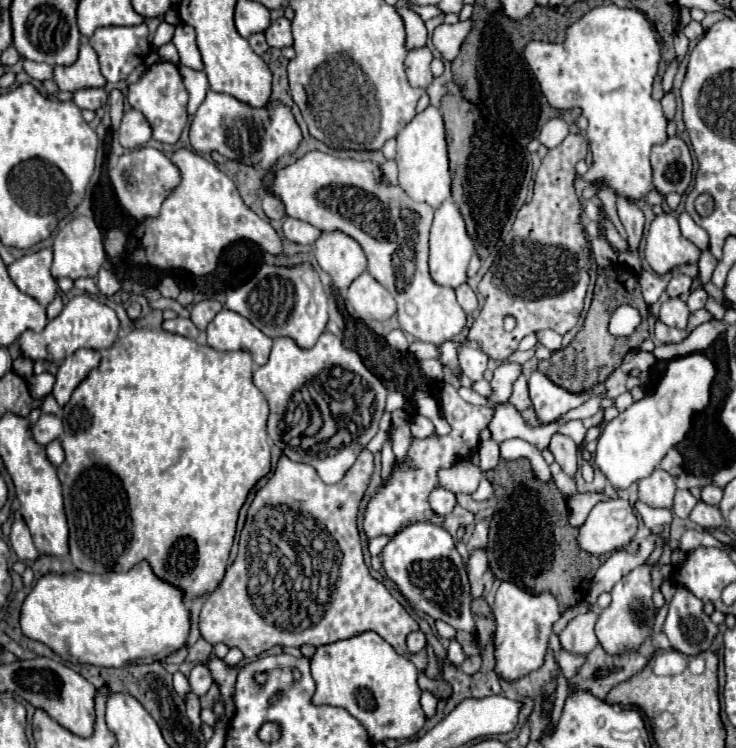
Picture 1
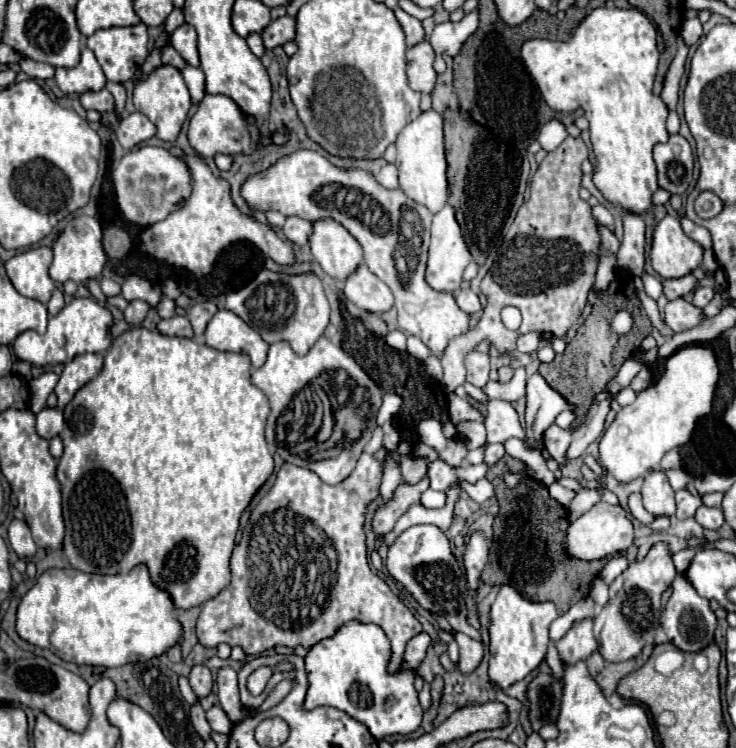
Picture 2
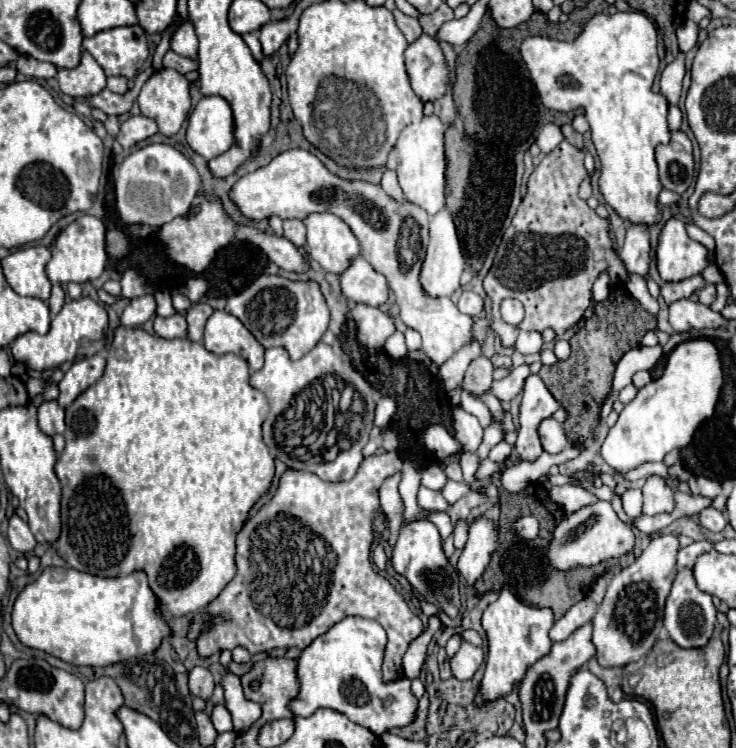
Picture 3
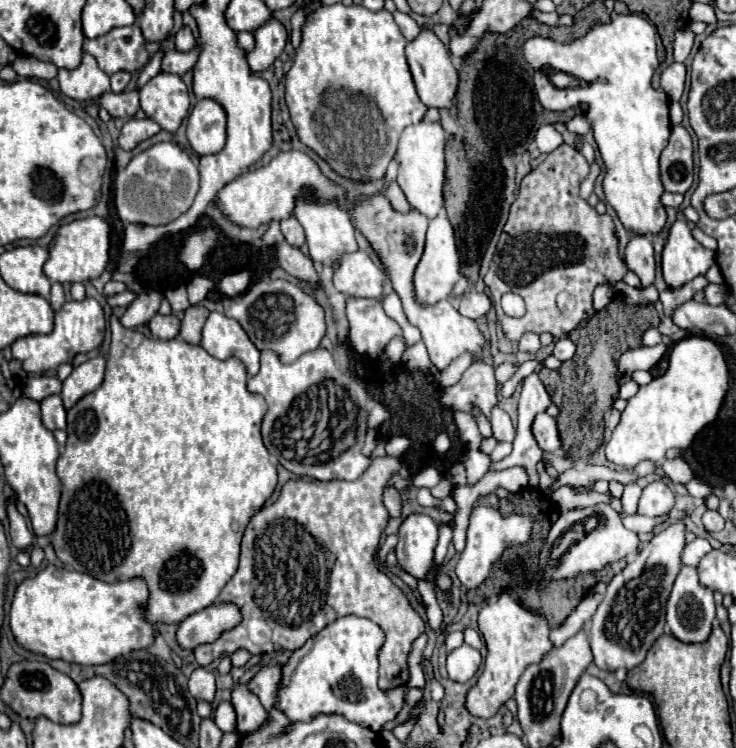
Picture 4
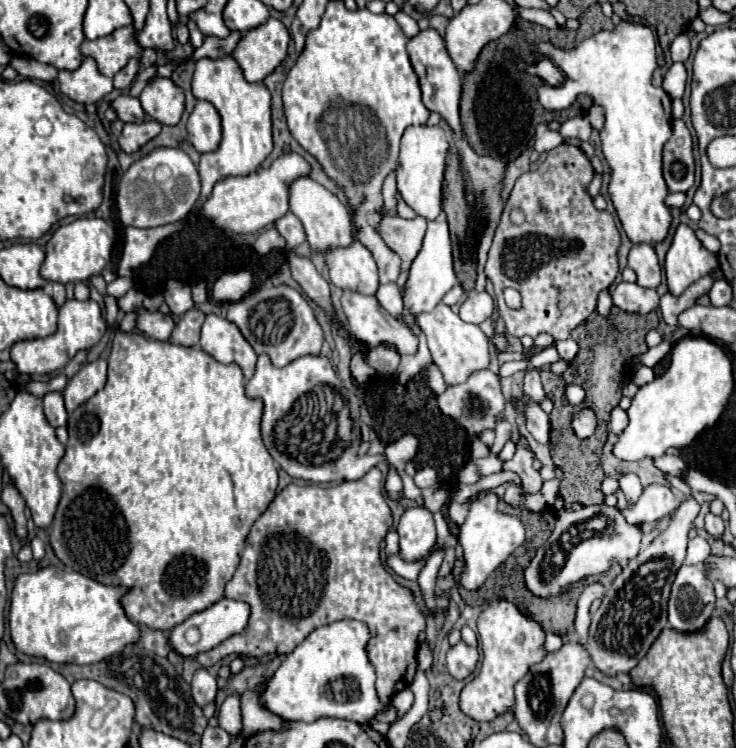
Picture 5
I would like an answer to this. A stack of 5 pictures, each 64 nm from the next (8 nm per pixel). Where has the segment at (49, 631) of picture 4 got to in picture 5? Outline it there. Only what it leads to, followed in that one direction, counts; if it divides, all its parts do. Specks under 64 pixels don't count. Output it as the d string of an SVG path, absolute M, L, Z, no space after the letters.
M46 566L32 574L22 574L16 578L16 584L12 590L10 614L8 614L12 642L24 654L46 658L58 664L102 662L108 656L122 652L128 644L134 644L140 640L140 626L126 616L124 606L120 602L124 594L128 594L126 586L106 586L80 572L60 570L56 566Z

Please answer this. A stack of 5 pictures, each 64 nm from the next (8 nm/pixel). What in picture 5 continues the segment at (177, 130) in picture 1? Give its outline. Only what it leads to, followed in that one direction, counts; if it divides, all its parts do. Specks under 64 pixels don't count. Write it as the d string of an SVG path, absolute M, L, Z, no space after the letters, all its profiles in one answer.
M156 76L142 90L140 102L142 102L144 112L152 120L164 126L176 126L184 114L186 96L184 96L184 90L176 86L170 78Z

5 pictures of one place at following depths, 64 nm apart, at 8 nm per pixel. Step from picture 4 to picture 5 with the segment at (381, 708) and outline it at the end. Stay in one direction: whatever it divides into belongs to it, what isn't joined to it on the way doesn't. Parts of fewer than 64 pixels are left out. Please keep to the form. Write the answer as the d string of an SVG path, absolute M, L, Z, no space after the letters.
M338 620L318 628L292 654L286 656L282 666L268 680L266 692L260 696L262 704L284 720L312 722L324 716L334 716L334 718L346 718L358 724L370 724L376 718L376 714L386 712L386 704L382 704L382 700L376 694L376 688L374 688L376 672L366 652L370 638L372 638L372 632L368 624L360 620Z

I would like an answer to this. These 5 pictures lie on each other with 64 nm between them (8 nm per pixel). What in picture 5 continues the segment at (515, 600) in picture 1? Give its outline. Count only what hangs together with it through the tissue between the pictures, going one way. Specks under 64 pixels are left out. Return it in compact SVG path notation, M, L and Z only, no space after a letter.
M496 600L490 602L480 618L478 632L482 638L484 658L482 668L474 680L470 680L460 696L460 708L464 714L478 722L490 722L514 706L514 684L528 672L532 664L538 664L548 652L544 650L544 628L522 614L512 602Z

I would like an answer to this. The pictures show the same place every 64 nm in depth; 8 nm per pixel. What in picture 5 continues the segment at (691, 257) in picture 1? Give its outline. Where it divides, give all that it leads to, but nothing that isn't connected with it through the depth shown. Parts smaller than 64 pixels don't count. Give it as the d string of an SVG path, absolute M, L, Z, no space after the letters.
M680 224L674 232L672 244L666 252L666 282L674 296L680 296L692 280L710 274L718 266L716 254L708 252L700 240L696 238L694 230L686 224Z

